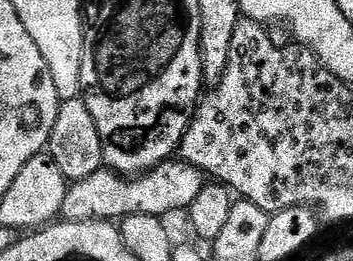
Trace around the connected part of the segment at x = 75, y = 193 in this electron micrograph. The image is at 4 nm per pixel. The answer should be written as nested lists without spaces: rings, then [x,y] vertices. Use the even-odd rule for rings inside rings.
[[[182,162],[159,164],[144,176],[131,176],[110,170],[89,174],[89,178],[76,180],[65,194],[61,216],[66,223],[80,224],[90,220],[118,221],[133,215],[151,215],[167,218],[170,212],[190,209],[203,192],[204,173]]]

